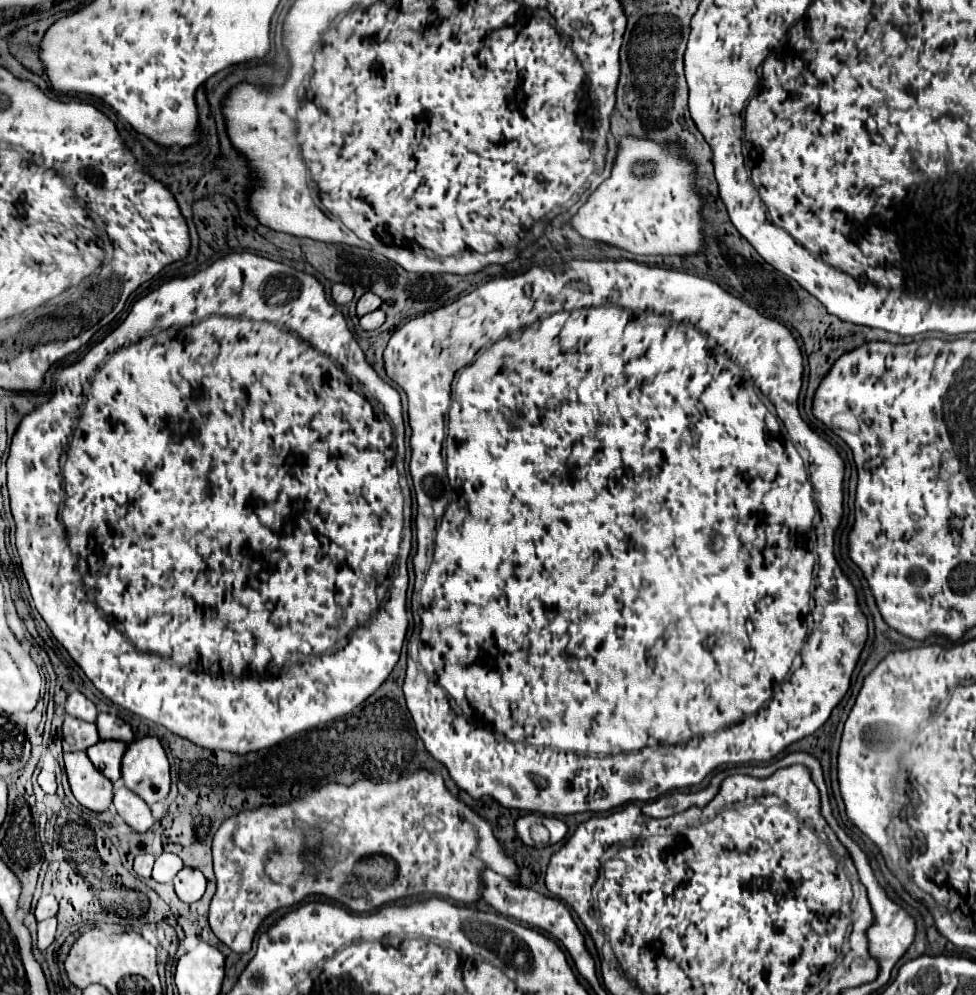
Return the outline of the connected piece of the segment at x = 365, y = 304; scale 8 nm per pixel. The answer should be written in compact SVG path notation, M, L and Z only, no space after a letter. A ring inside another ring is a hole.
M365 293L365 295L359 299L359 303L357 303L357 315L363 317L365 313L371 313L371 311L379 309L379 305L381 305L381 299L379 299L375 293Z

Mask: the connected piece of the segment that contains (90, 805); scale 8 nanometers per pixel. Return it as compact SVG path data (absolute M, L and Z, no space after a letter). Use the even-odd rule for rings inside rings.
M85 751L65 753L65 769L75 799L89 811L107 811L113 799L113 785L89 761Z

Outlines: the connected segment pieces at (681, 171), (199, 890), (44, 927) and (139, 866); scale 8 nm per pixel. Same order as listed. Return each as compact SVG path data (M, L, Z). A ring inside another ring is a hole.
M621 137L619 153L611 171L611 177L603 181L589 197L589 201L573 217L571 225L587 239L597 239L613 247L621 247L635 255L695 255L703 247L699 209L703 201L693 187L693 165L683 153L671 153L649 139Z
M183 867L177 875L175 875L175 893L183 903L195 903L203 897L205 893L205 877L201 871L191 869L191 867Z
M55 917L39 923L39 929L37 929L37 949L39 951L45 951L53 943L55 929L57 929L57 919Z
M137 855L137 857L135 857L135 865L133 865L135 873L137 873L139 877L151 877L153 861L155 861L153 855Z

